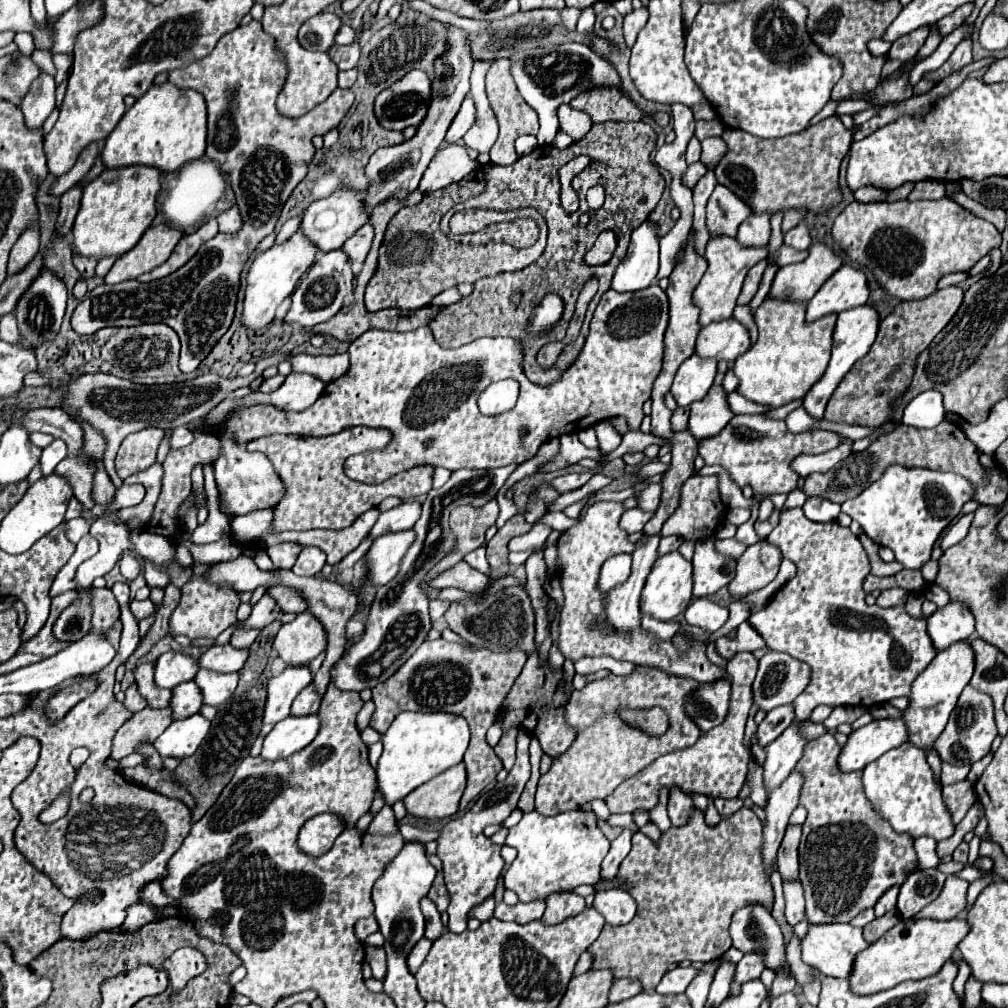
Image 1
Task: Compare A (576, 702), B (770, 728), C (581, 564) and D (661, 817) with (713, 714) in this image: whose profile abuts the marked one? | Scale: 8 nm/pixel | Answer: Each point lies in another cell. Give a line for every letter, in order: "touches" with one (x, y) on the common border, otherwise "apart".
A: touches (687, 713)
B: apart
C: touches (715, 681)
D: apart

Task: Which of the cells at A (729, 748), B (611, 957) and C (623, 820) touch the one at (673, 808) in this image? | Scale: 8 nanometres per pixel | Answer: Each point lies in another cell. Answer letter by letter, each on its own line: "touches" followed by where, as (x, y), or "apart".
A: touches (679, 789)
B: touches (687, 820)
C: apart

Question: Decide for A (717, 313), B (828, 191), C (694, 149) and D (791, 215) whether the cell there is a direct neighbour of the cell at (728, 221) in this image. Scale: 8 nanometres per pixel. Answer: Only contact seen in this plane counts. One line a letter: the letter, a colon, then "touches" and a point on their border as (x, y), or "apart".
A: touches (724, 235)
B: touches (737, 196)
C: apart
D: apart

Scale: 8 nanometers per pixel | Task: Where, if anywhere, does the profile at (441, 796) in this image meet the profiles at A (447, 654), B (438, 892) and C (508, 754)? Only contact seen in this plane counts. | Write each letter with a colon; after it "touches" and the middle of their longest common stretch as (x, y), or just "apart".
A: touches (465, 784)
B: apart
C: apart

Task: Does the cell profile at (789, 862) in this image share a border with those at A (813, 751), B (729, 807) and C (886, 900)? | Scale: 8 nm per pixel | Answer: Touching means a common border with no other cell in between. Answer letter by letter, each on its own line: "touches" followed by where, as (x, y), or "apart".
A: touches (797, 854)
B: apart
C: apart

